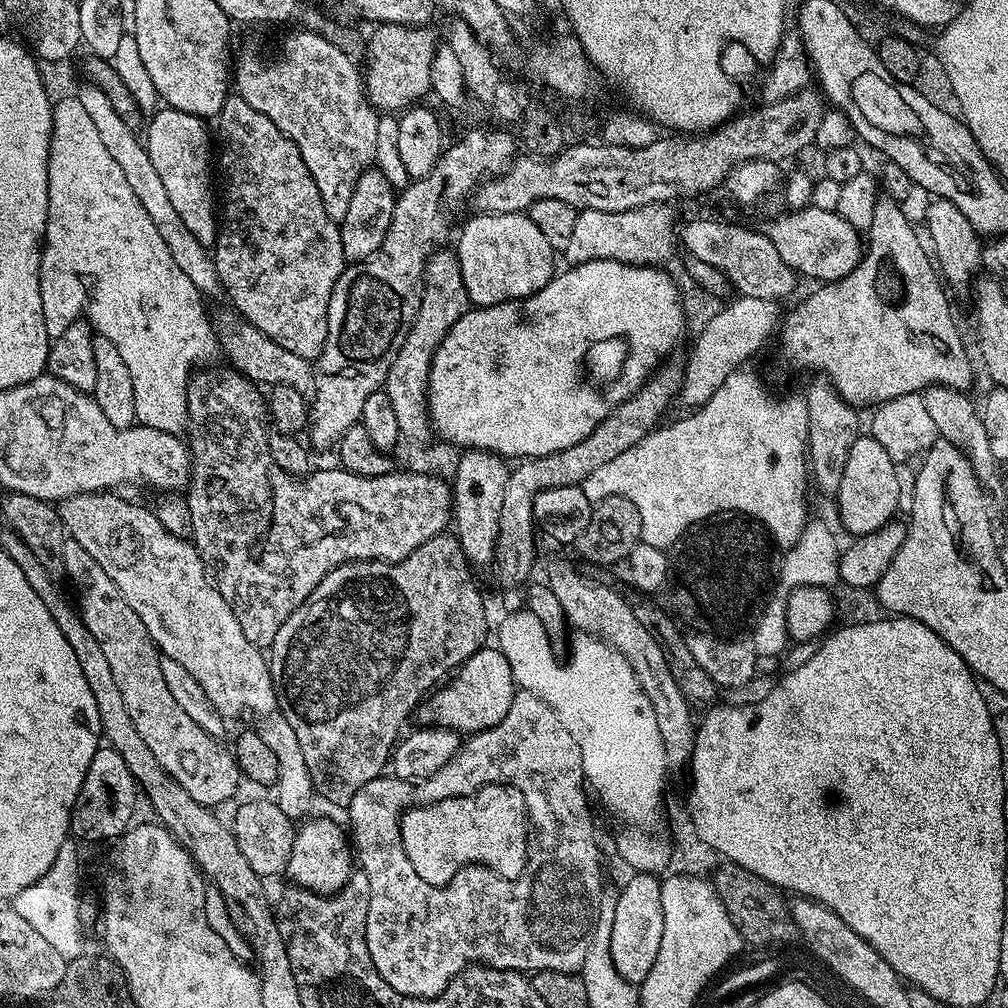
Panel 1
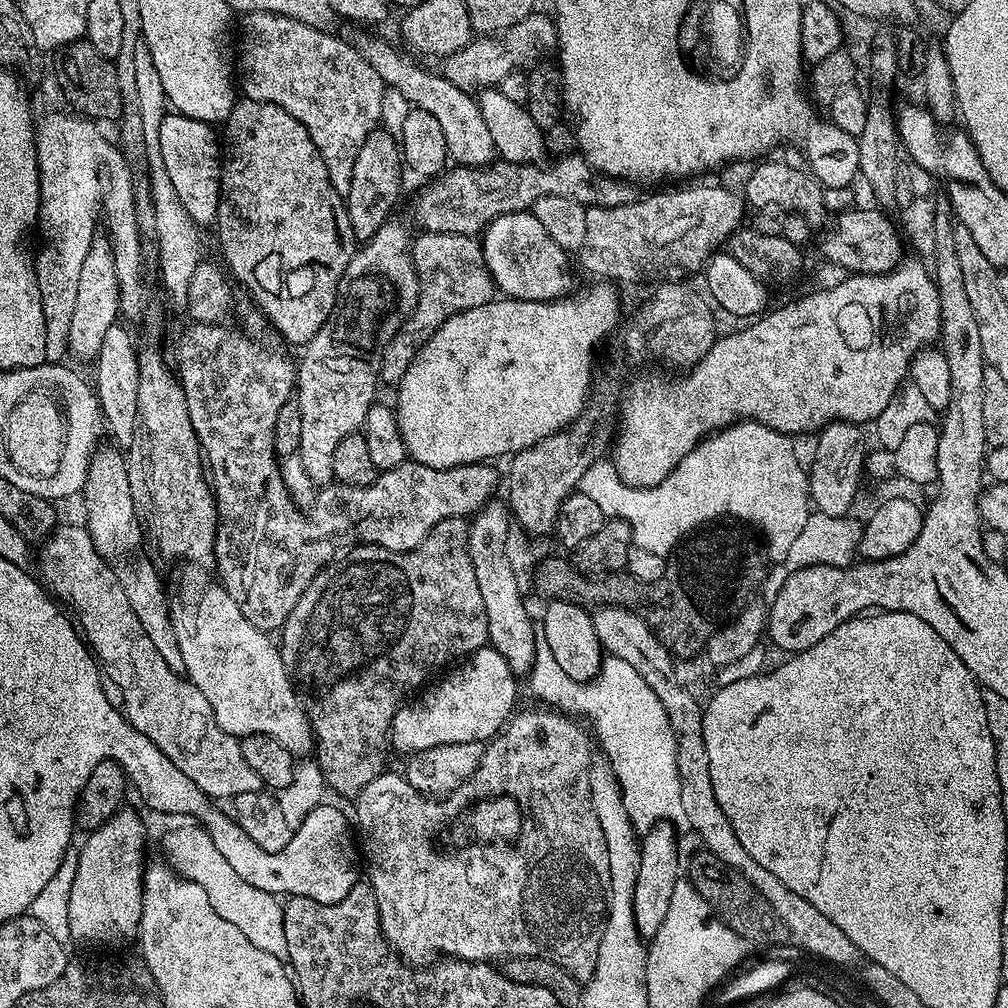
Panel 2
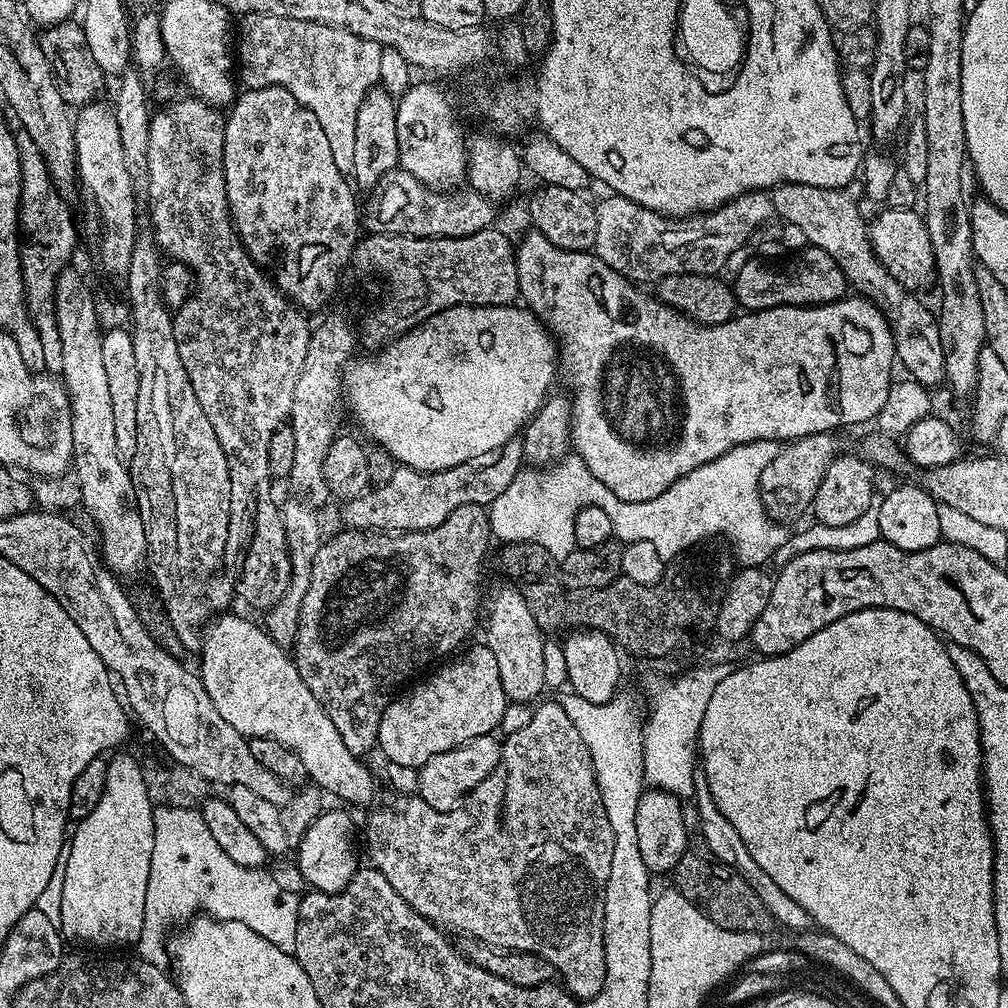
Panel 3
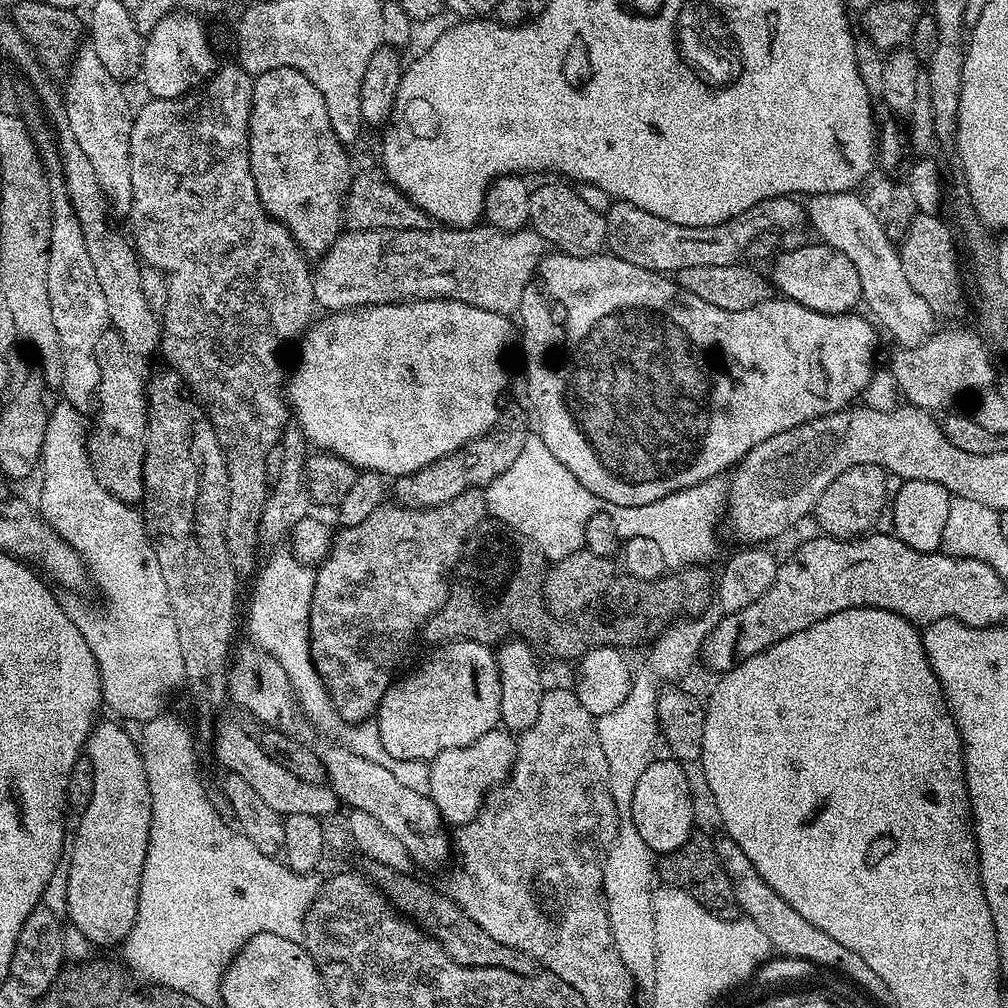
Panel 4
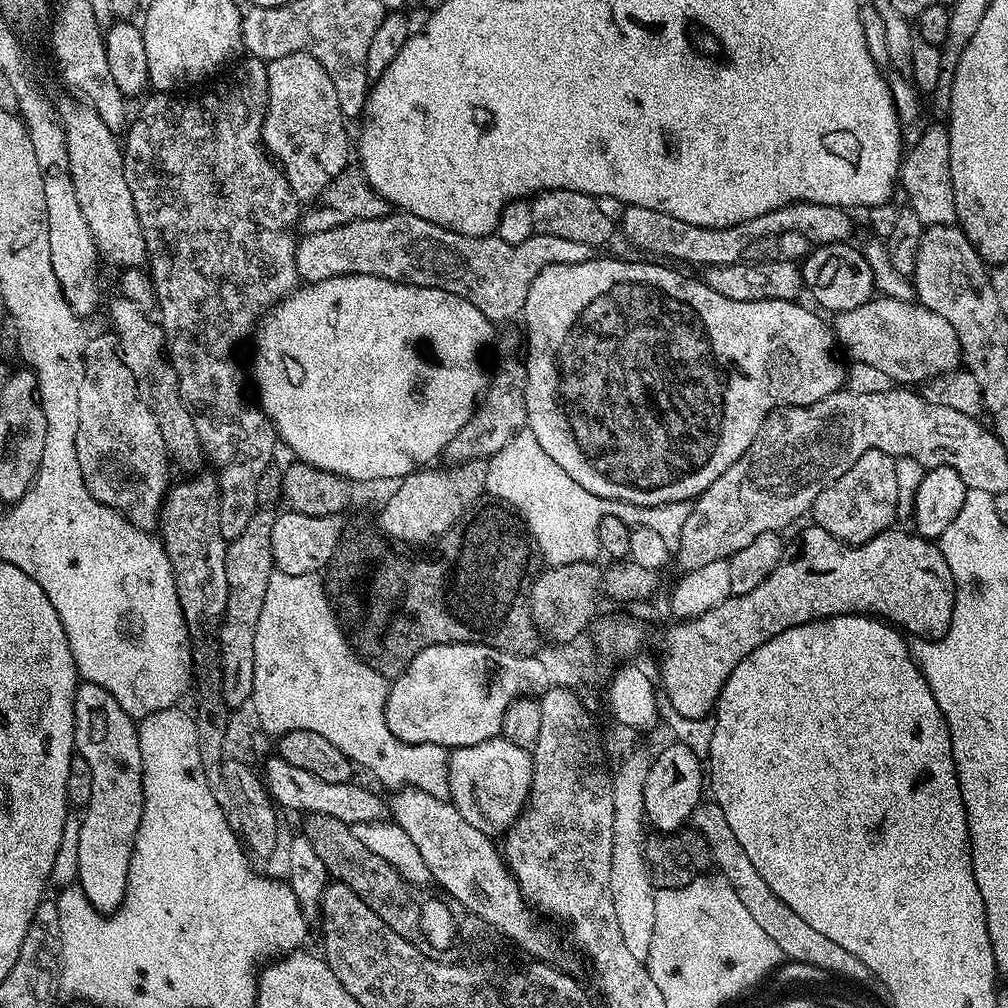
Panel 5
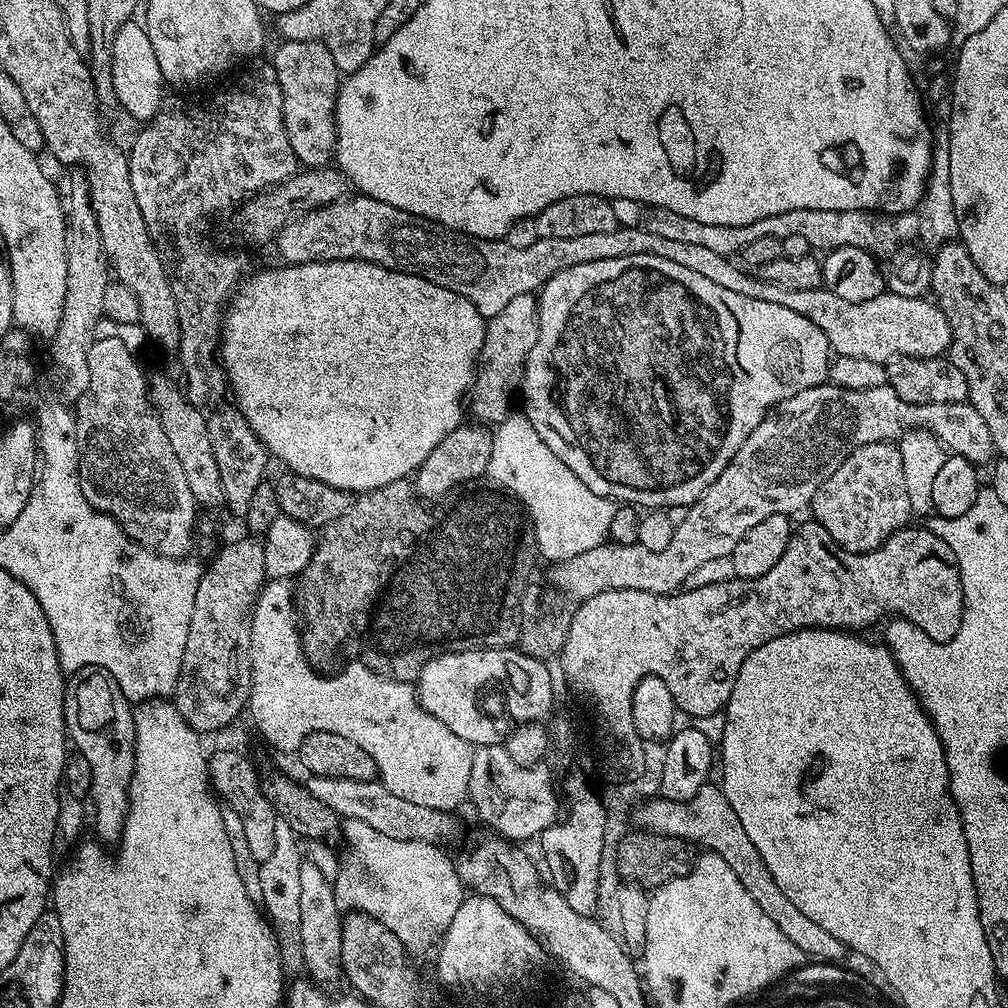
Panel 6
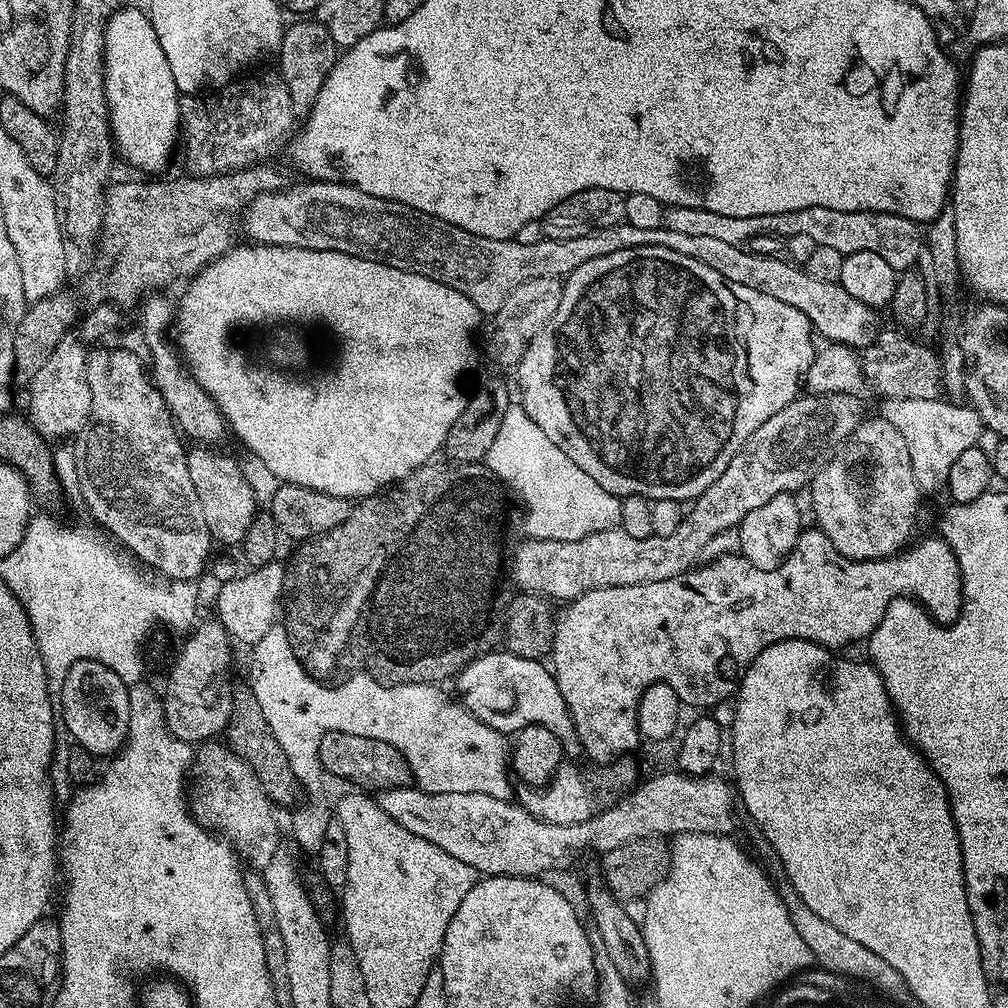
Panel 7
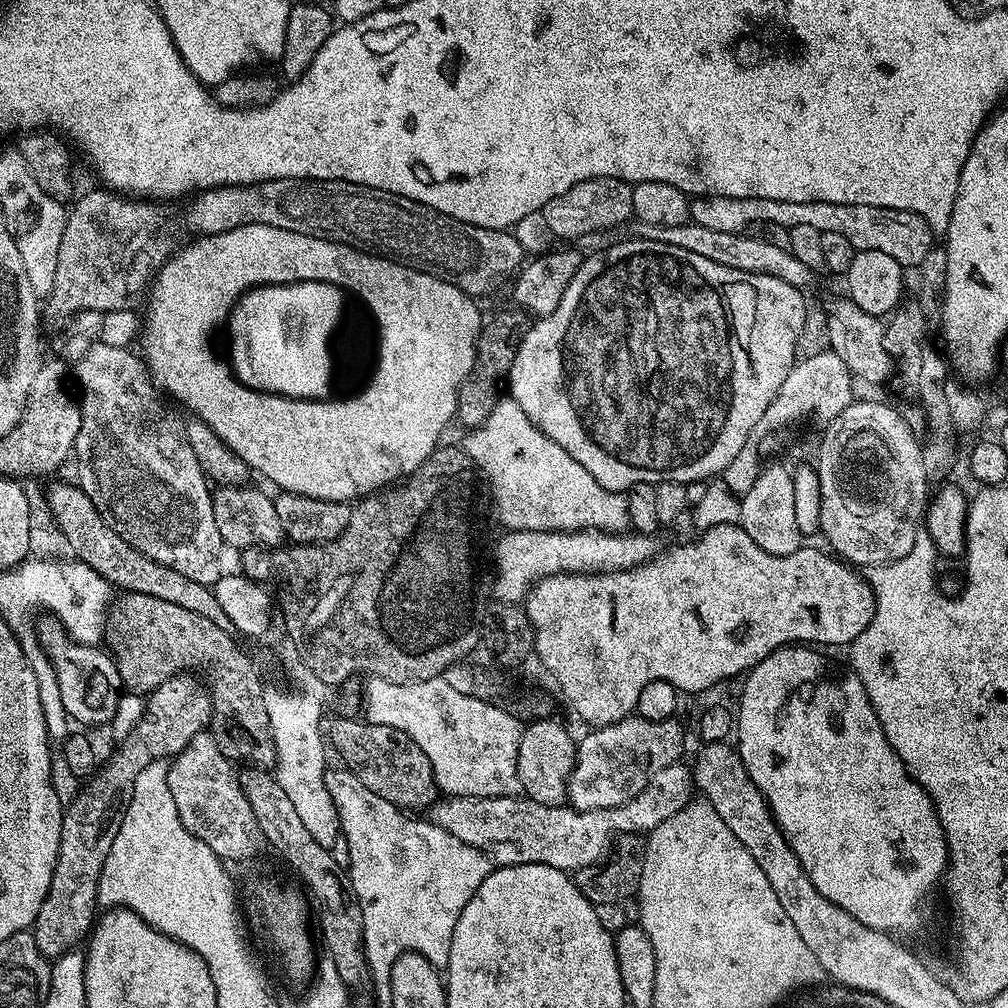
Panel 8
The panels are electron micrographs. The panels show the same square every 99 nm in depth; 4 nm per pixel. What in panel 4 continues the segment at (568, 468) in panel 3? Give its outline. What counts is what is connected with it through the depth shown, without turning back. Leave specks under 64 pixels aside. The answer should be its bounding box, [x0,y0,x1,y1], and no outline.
[592,478,726,569]

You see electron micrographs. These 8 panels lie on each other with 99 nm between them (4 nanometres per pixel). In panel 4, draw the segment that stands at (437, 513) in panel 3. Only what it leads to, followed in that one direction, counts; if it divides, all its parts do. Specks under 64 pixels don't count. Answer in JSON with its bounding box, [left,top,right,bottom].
[395,407,530,508]

